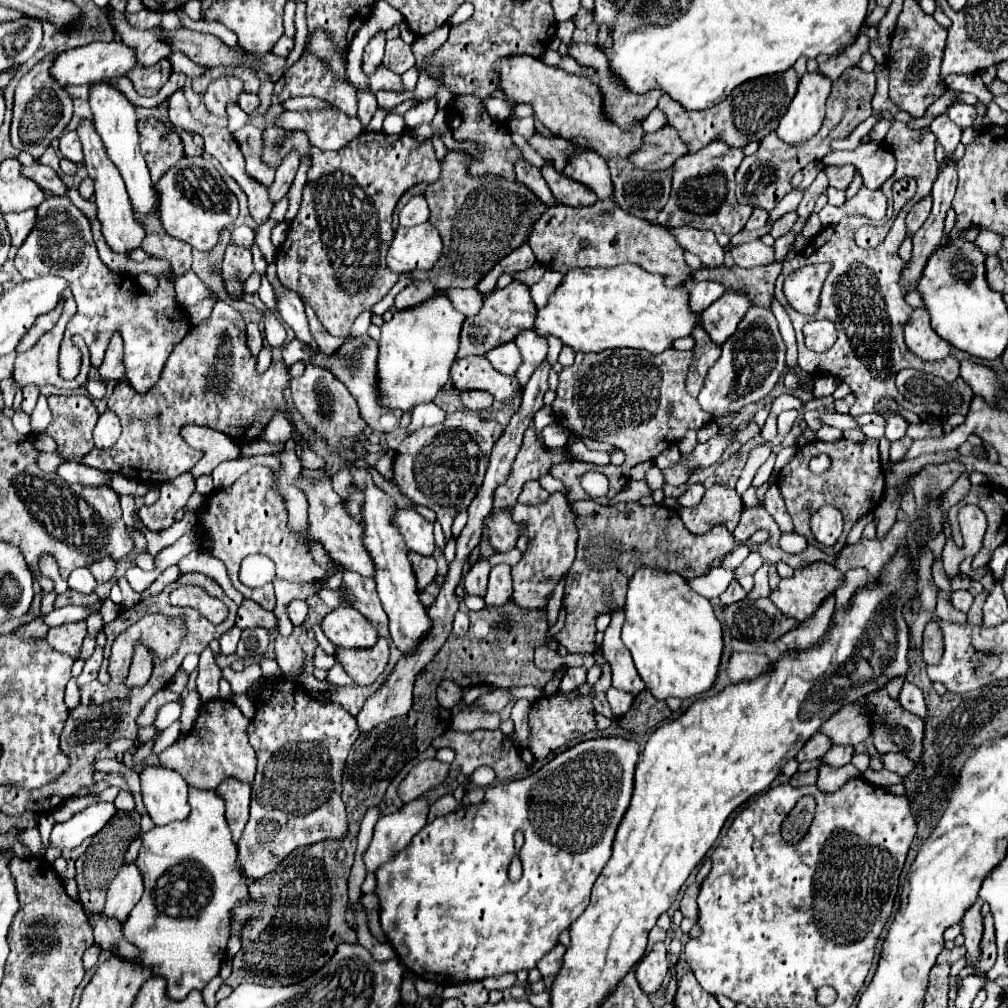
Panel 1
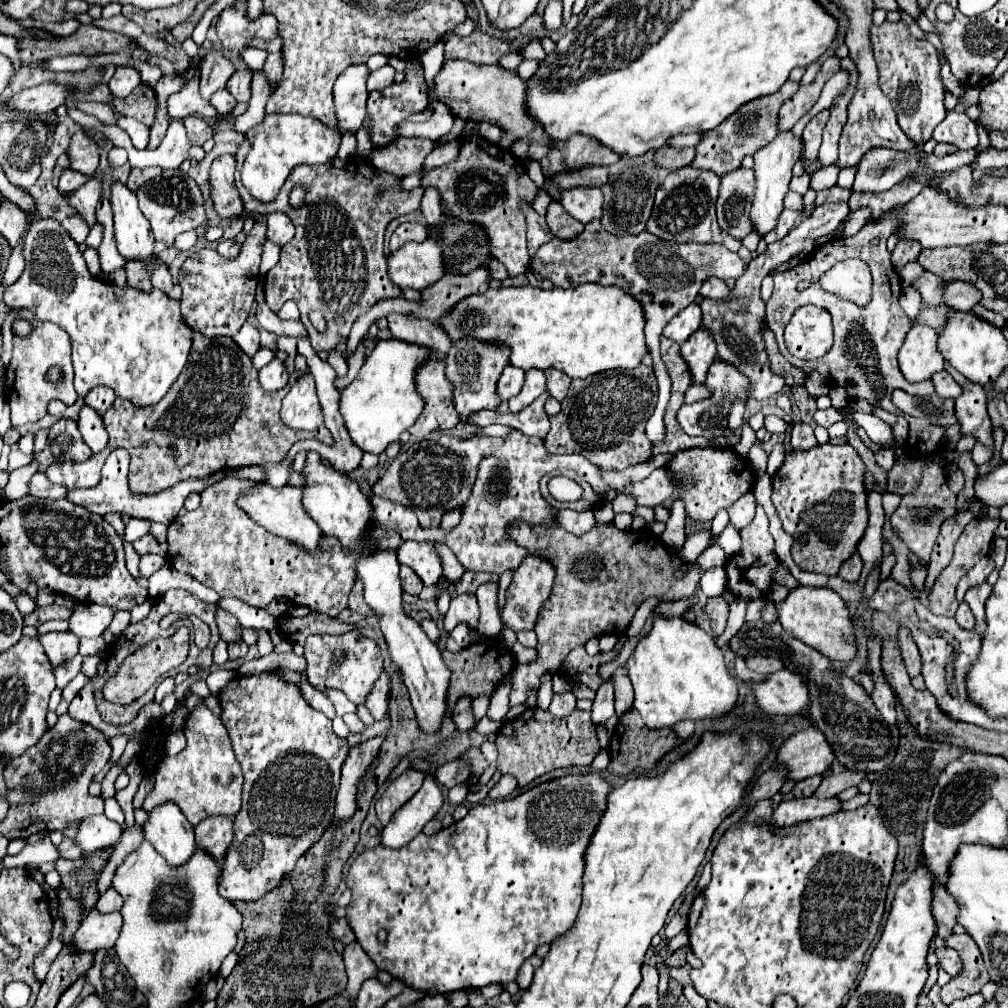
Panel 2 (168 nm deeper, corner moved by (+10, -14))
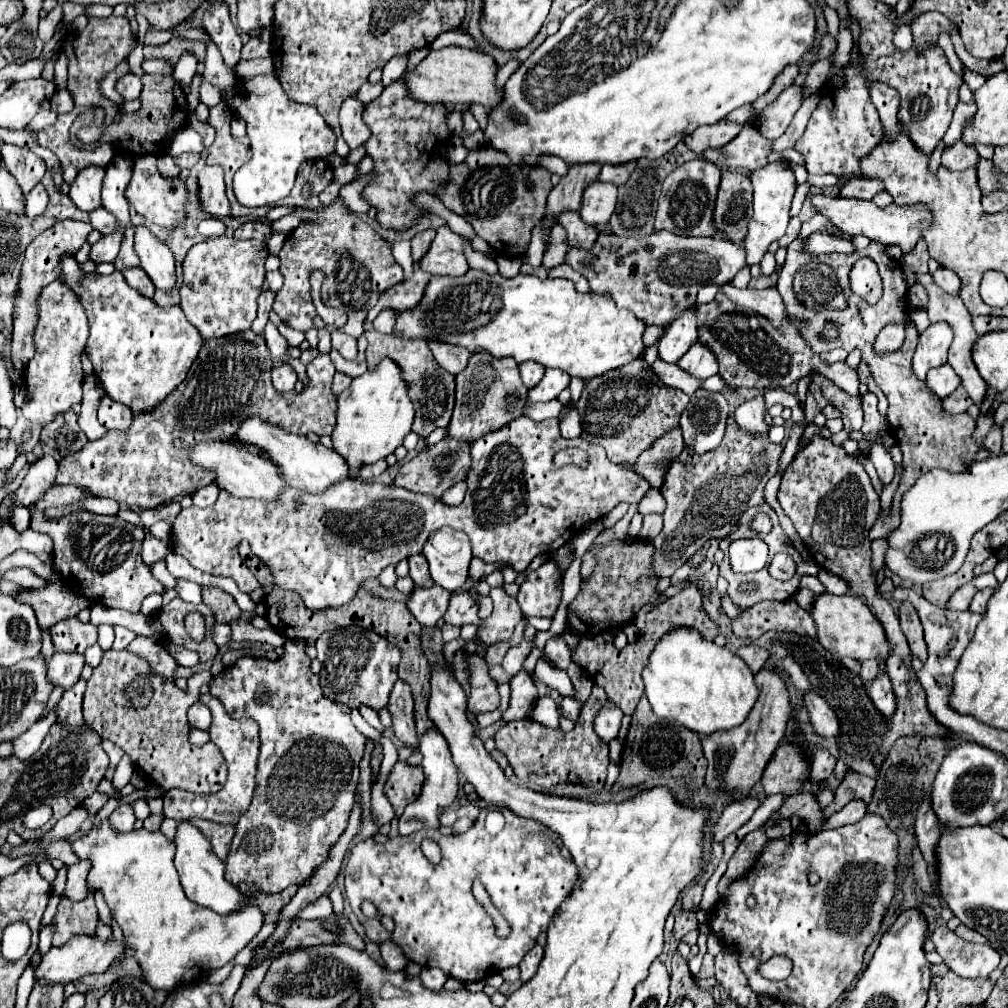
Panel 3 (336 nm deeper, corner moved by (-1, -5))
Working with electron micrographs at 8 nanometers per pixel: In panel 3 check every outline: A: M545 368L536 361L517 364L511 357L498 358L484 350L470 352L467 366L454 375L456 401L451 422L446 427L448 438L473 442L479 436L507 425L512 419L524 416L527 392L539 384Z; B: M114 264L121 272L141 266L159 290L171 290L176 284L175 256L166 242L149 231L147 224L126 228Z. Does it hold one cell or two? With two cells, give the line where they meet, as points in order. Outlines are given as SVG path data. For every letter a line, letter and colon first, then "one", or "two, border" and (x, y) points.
A: two, border (518, 364), (517, 370), (520, 379), (527, 390)
B: two, border (134, 228), (132, 232), (133, 250), (138, 257), (140, 265)

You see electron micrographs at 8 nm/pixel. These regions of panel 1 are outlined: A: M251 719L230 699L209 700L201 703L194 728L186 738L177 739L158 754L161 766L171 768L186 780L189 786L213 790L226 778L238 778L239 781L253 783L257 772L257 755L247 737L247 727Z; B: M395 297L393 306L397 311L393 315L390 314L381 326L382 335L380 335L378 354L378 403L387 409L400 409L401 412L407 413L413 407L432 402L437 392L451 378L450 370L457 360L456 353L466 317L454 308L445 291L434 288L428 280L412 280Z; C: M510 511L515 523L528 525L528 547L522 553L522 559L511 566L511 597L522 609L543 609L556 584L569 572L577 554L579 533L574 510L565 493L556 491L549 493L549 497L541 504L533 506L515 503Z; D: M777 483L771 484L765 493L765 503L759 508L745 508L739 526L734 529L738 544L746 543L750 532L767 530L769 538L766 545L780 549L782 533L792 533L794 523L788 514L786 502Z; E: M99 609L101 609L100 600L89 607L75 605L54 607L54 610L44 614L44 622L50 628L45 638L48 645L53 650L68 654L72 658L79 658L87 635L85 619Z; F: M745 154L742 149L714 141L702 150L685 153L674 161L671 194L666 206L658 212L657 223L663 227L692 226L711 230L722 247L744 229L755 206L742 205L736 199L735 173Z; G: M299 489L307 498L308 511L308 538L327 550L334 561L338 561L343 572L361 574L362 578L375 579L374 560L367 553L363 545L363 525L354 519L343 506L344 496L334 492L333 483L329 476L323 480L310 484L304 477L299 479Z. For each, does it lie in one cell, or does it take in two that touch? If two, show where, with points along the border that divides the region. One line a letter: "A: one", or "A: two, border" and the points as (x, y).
A: one
B: two, border (437, 289), (429, 298), (420, 301), (416, 305), (397, 310)
C: one
D: two, border (761, 506), (774, 519), (777, 526), (783, 532)
E: two, border (84, 621), (62, 623), (50, 628)
F: one
G: one

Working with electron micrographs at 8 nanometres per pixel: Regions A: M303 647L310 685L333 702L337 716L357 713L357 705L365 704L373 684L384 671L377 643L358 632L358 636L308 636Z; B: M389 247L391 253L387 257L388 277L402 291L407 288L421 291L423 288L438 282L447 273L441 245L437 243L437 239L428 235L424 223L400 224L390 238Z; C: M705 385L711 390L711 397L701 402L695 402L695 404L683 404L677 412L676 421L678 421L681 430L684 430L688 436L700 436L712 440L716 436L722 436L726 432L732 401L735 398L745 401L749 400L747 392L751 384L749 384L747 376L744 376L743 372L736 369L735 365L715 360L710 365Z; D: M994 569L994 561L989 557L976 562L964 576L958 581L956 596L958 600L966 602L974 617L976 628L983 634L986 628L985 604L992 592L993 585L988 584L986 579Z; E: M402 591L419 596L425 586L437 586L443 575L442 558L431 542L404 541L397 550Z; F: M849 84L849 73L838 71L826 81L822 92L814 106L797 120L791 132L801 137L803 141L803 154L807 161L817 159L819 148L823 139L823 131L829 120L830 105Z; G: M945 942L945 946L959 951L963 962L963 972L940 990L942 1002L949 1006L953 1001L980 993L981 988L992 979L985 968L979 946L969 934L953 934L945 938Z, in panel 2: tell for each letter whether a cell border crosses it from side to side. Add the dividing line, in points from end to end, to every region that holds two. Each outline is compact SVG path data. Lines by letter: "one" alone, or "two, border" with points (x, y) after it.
A: two, border (323, 693), (329, 688), (338, 689), (356, 705)
B: two, border (428, 236), (419, 242), (408, 241), (391, 252)
C: one
D: two, border (985, 581), (972, 585), (963, 594), (963, 600)
E: two, border (399, 565), (407, 565), (419, 577), (424, 586)
F: two, border (828, 109), (820, 111), (803, 128), (801, 137)
G: one

